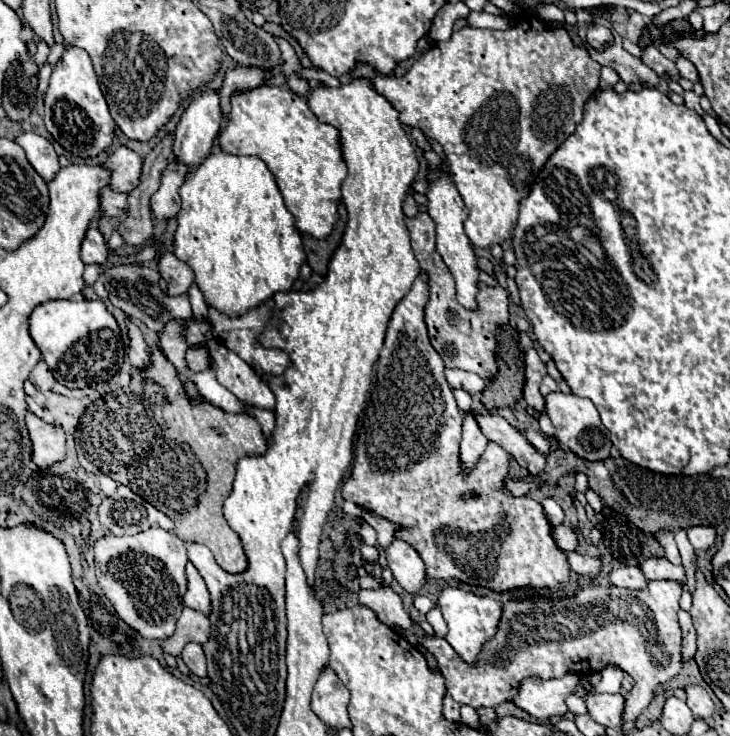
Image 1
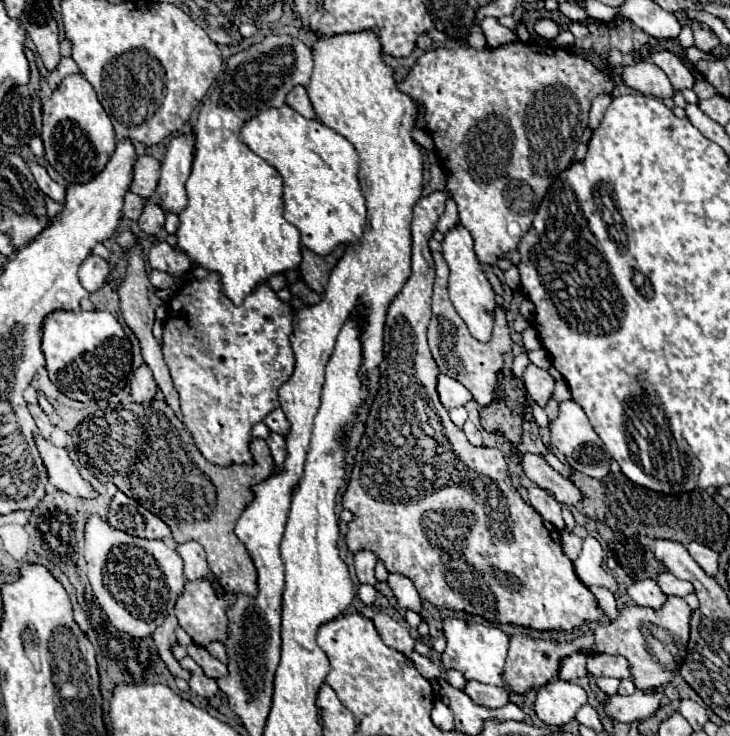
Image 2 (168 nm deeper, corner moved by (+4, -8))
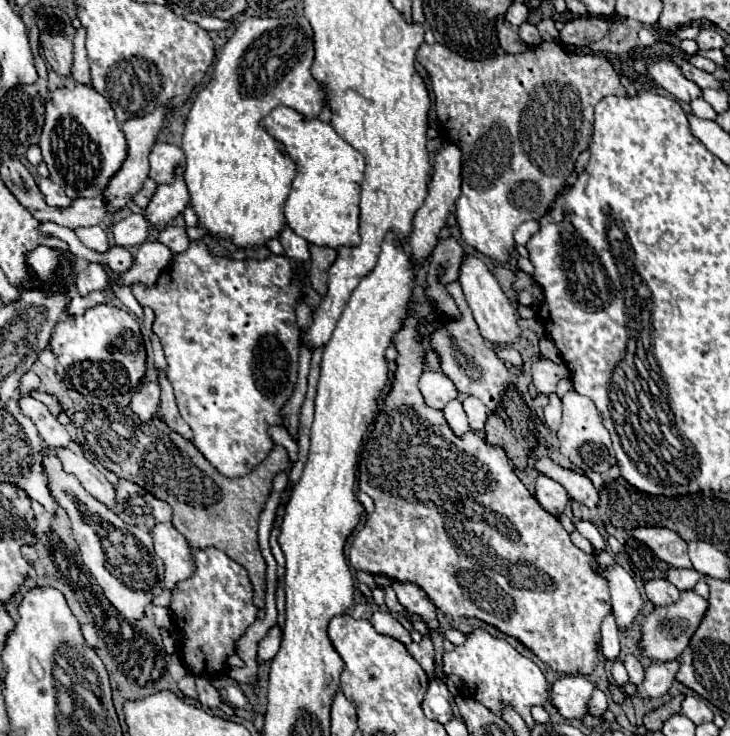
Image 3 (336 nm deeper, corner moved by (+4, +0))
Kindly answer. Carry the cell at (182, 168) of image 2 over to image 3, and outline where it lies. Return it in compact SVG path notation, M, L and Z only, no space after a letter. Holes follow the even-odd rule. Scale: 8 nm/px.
M178 166L174 184L158 186L156 194L152 196L150 204L144 210L148 224L156 230L166 228L180 212L184 212L184 208L188 204L188 190L186 190L186 182L182 180L182 170L184 170L184 166Z

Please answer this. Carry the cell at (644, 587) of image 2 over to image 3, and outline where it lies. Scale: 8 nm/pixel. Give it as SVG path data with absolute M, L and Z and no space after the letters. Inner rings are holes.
M666 578L660 580L650 580L646 582L646 596L656 604L656 606L666 606L672 602L678 602L680 590L670 584Z

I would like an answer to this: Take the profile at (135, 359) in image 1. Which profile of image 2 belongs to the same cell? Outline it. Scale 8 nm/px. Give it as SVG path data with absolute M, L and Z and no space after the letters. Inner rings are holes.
M140 364L132 374L132 398L136 402L150 402L156 396L156 382L146 364Z

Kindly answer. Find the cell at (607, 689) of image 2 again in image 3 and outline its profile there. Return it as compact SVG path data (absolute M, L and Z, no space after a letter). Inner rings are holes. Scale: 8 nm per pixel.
M620 660L614 662L614 666L612 666L612 676L614 676L614 680L616 680L618 686L624 686L624 684L628 682L628 672L626 672L626 668L624 668L624 664L622 664Z

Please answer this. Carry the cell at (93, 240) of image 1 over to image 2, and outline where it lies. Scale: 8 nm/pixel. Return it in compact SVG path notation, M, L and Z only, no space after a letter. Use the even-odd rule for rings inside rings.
M90 254L80 266L80 282L88 292L96 292L108 278L110 266L104 258Z

